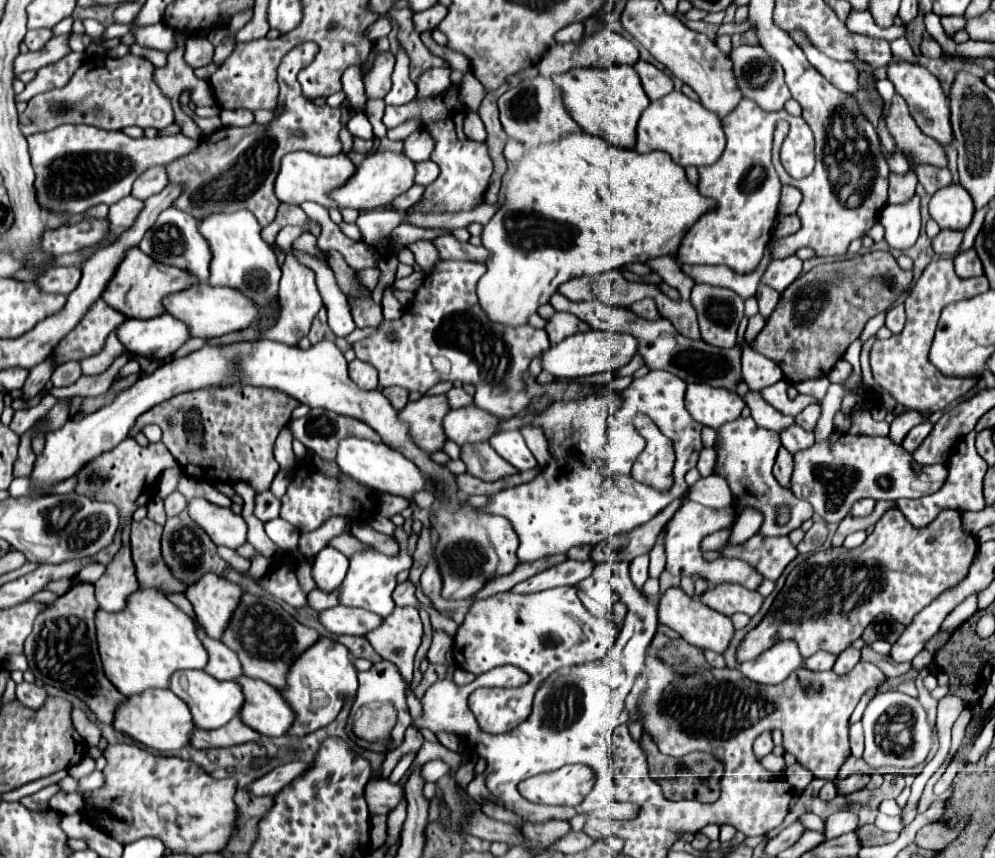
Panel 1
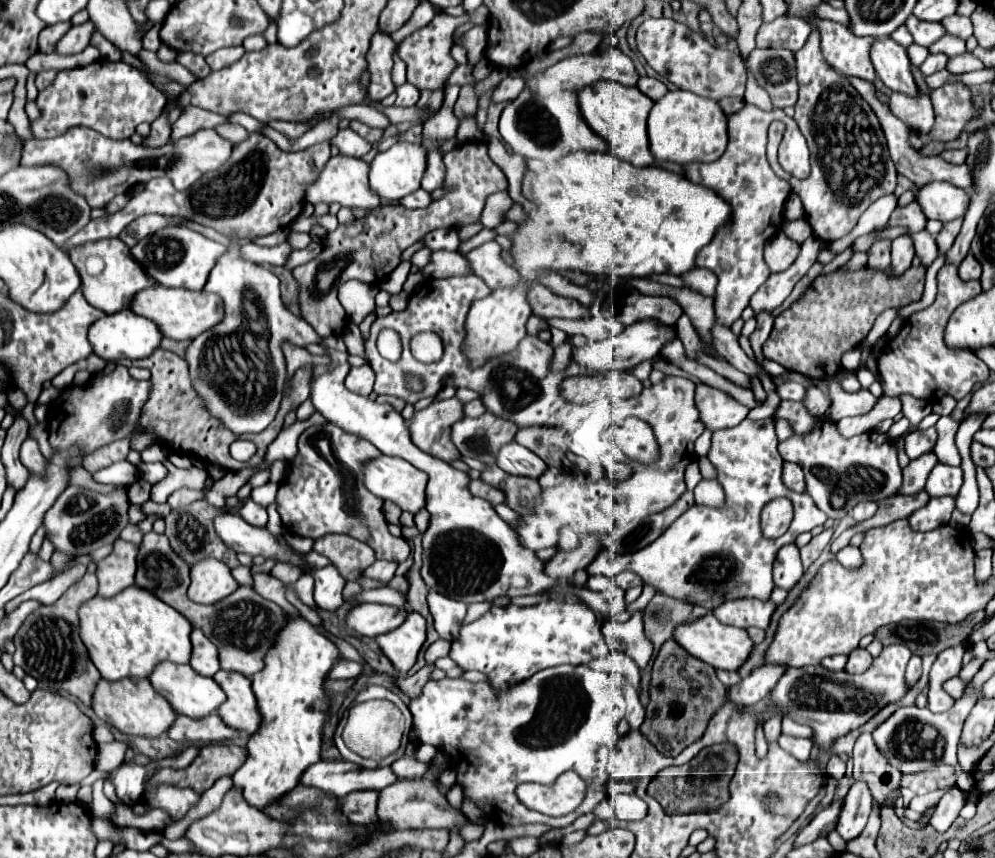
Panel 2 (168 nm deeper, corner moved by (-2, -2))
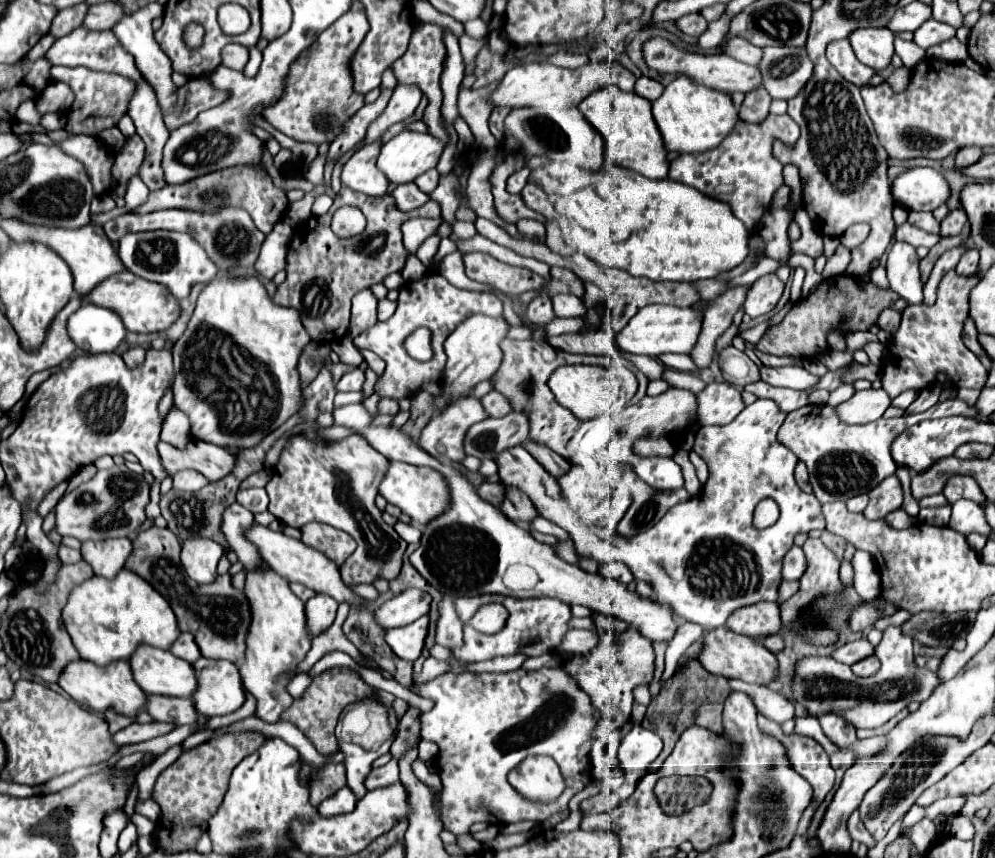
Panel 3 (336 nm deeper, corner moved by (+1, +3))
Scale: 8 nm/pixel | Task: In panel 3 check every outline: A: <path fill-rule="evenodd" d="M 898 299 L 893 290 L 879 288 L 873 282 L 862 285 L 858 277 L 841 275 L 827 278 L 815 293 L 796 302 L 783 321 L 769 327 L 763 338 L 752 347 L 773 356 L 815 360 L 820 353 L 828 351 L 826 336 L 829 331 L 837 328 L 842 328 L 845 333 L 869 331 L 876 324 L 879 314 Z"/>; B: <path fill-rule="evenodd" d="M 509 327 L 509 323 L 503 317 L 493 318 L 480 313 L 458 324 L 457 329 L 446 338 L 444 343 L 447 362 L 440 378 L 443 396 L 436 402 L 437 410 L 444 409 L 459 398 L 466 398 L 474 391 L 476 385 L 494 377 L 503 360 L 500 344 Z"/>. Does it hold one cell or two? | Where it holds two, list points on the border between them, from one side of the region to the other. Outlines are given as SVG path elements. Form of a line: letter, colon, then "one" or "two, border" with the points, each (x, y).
A: one
B: one

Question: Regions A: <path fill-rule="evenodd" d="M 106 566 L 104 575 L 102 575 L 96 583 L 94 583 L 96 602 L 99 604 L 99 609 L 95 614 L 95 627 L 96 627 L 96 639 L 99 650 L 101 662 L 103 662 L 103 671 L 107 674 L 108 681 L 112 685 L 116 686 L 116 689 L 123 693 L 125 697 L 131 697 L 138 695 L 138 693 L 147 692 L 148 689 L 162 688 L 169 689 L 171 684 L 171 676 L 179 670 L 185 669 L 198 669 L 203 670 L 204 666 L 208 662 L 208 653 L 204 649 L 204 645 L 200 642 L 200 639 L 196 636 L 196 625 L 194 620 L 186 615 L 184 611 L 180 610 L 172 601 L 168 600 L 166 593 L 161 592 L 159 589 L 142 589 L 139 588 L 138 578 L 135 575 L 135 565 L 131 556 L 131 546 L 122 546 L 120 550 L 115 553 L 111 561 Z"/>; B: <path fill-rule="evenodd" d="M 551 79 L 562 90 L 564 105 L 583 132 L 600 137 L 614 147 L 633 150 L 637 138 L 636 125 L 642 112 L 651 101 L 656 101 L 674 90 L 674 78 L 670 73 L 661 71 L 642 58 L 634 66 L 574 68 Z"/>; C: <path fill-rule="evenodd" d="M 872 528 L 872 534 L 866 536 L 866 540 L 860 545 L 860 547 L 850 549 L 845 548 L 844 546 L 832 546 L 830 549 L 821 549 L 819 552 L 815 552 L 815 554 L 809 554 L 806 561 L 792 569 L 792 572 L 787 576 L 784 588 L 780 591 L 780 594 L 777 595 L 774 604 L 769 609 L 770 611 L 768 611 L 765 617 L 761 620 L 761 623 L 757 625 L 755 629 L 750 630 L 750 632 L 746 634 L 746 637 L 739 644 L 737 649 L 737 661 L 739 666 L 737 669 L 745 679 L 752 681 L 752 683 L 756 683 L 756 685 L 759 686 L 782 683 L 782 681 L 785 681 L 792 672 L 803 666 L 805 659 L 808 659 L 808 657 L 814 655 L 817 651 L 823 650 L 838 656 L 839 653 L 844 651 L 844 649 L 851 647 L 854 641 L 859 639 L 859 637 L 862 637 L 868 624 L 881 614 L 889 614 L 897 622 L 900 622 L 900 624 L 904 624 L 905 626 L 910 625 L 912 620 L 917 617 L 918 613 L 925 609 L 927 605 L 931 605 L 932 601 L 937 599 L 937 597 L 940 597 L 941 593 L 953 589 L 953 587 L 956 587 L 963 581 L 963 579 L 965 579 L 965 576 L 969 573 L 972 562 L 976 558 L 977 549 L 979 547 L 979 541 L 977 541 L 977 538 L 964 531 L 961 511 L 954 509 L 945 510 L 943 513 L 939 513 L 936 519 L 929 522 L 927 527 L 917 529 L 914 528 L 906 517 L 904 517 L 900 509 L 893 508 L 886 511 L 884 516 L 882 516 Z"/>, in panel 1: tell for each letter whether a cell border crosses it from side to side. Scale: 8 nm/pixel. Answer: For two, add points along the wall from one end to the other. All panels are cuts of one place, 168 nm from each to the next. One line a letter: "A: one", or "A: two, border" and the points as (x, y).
A: two, border (139, 588), (127, 598), (126, 604), (119, 611), (99, 609)
B: two, border (634, 66), (633, 68), (639, 77), (641, 87), (651, 100)
C: two, border (804, 659), (799, 654), (795, 642), (787, 639), (773, 644), (753, 658), (738, 663)

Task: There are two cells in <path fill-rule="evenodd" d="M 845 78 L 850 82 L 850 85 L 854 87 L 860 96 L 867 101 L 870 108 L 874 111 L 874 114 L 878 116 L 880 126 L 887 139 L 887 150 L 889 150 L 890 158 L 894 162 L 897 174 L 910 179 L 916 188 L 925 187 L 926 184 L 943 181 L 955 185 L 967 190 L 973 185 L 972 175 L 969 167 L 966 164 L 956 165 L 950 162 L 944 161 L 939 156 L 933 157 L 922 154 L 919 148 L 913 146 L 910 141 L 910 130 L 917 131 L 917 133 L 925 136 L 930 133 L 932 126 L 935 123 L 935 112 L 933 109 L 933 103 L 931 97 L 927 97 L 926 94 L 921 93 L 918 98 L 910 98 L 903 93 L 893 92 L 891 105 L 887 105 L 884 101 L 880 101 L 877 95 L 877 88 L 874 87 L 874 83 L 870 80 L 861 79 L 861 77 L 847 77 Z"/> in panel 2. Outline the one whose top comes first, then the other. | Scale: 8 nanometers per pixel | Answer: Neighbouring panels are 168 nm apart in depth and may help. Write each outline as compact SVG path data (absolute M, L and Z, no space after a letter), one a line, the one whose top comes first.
M847 77L845 78L850 82L850 85L854 87L860 96L867 101L870 108L874 111L874 114L878 116L880 126L887 139L887 150L889 150L890 158L894 162L894 167L896 168L897 174L904 176L907 179L910 179L916 188L925 187L926 184L943 181L955 185L955 187L960 187L967 190L973 185L972 175L969 170L969 167L966 164L956 165L950 162L944 161L944 159L939 156L933 157L922 154L922 151L919 148L913 146L910 141L910 130L909 127L893 114L891 111L891 106L880 101L877 95L877 88L874 87L874 83L870 80L861 79L861 77Z
M893 92L891 100L891 111L909 127L909 130L917 131L923 136L930 133L935 123L931 97L921 93L918 98L910 98L903 93Z

